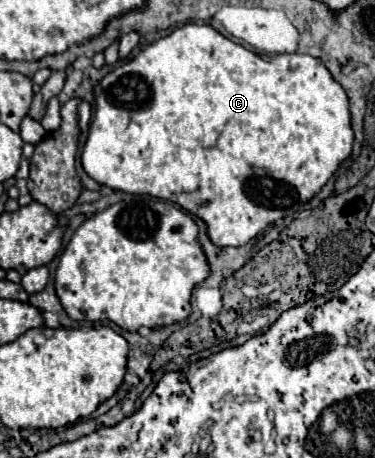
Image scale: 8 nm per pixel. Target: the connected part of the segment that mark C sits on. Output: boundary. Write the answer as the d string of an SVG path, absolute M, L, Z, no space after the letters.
M182 25L174 29L170 35L158 39L156 43L140 49L136 57L130 61L116 65L108 71L92 89L94 93L94 115L88 131L88 139L82 149L82 167L84 171L98 181L116 191L132 193L132 195L150 195L164 201L178 203L186 213L196 219L202 219L208 229L208 237L218 247L238 247L260 235L274 221L296 213L308 199L312 199L332 177L338 165L350 157L352 153L352 129L350 129L350 109L348 97L344 89L330 77L330 71L322 65L322 61L310 55L298 53L280 53L280 55L258 55L224 35L220 35L210 25Z

